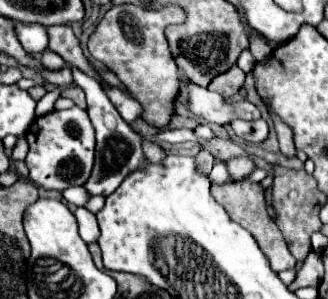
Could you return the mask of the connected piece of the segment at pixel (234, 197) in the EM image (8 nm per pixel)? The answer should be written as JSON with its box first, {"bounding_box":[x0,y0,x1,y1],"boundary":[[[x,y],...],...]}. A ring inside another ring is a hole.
{"bounding_box":[212,181,296,273],"boundary":[[[238,181],[238,183],[226,183],[226,185],[212,185],[212,195],[214,199],[228,211],[228,215],[232,217],[232,221],[240,223],[244,229],[248,229],[258,247],[262,249],[262,253],[268,257],[270,267],[278,273],[284,269],[292,269],[296,267],[296,259],[292,257],[292,253],[288,251],[288,247],[284,245],[284,237],[278,229],[278,225],[268,217],[266,213],[266,205],[264,205],[264,189],[258,187],[258,183],[252,181]]]}

